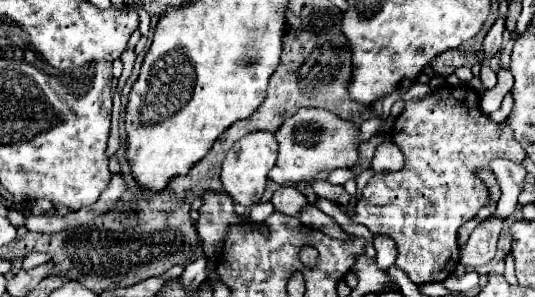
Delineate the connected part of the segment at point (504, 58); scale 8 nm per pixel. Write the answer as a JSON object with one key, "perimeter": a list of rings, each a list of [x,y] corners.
{"perimeter":[[[514,32],[511,33],[510,40],[507,42],[502,49],[500,50],[500,67],[501,68],[510,68],[510,56],[512,53],[512,49],[514,46],[515,41],[519,36]]]}

